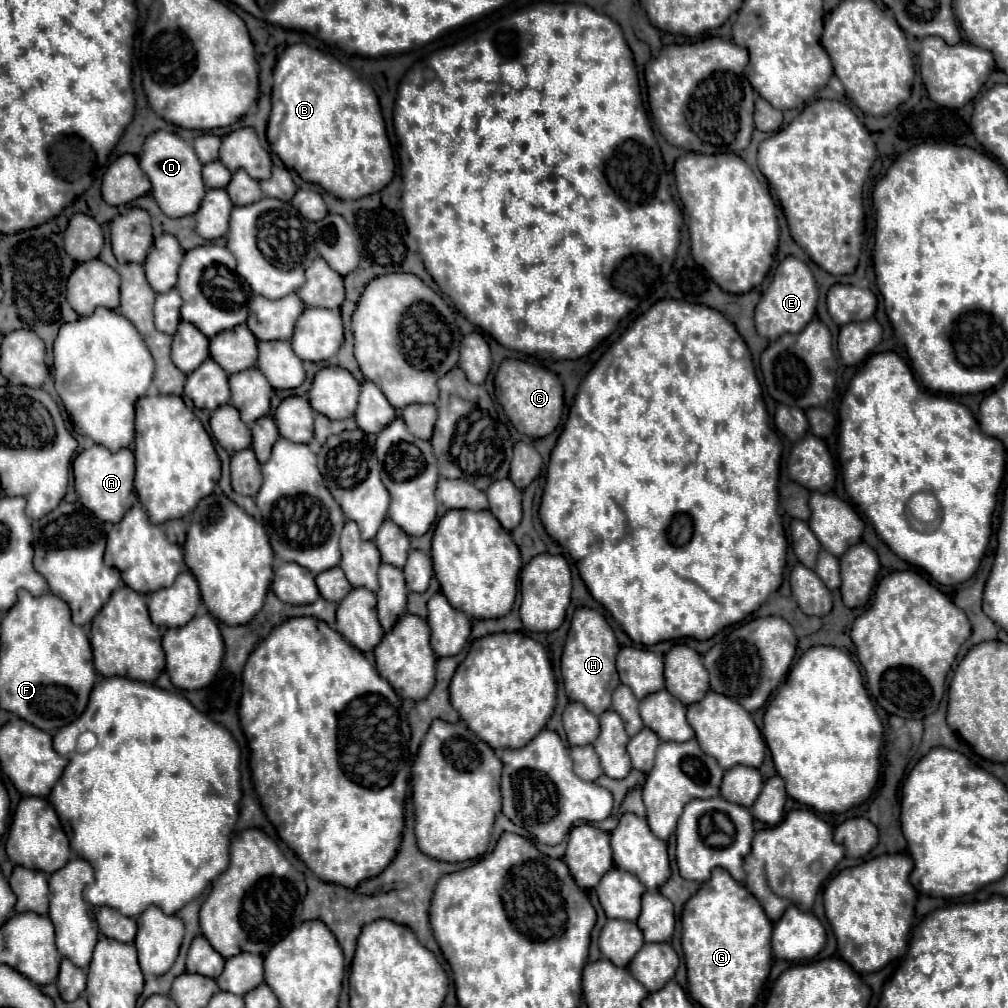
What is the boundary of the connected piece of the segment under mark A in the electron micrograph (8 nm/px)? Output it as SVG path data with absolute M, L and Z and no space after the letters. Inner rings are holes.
M94 444L92 448L80 452L72 464L74 472L74 488L82 506L88 506L102 522L120 522L124 514L132 508L134 494L134 454L130 448L110 452L108 448Z

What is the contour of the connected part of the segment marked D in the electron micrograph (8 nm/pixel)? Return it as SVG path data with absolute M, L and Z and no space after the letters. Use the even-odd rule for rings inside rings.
M158 130L144 140L142 152L138 154L138 162L140 162L140 168L148 174L150 182L152 182L150 194L154 196L160 210L168 218L190 216L198 210L198 206L206 194L206 186L204 186L202 174L200 174L202 162L196 158L196 152L192 150L190 142L182 140L180 136L176 136L172 132Z

